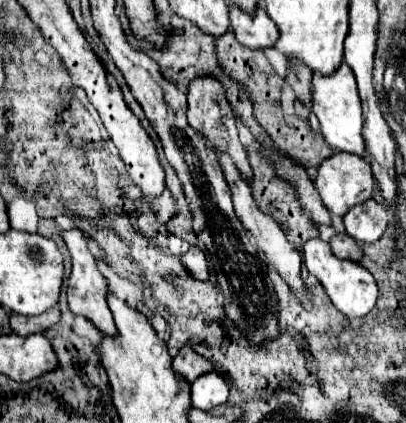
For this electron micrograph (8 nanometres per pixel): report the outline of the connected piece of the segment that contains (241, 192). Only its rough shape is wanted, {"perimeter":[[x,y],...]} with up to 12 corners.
{"perimeter":[[217,153],[235,213],[291,293],[311,311],[301,253],[253,201],[233,161]]}

